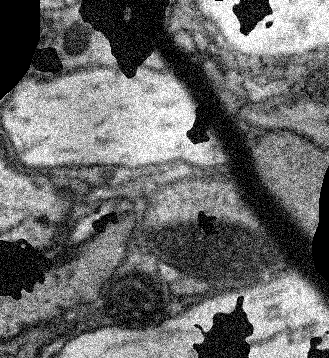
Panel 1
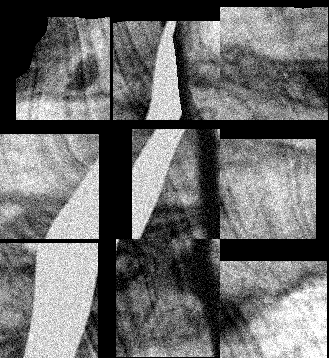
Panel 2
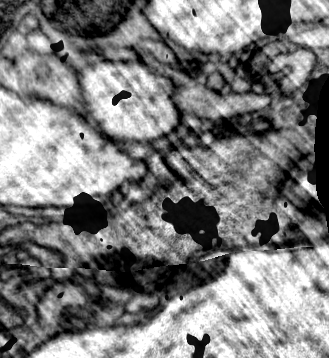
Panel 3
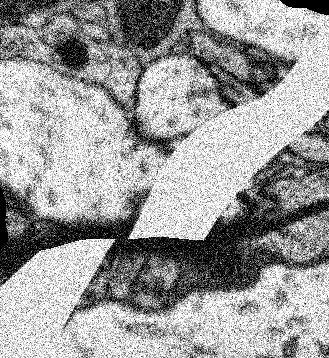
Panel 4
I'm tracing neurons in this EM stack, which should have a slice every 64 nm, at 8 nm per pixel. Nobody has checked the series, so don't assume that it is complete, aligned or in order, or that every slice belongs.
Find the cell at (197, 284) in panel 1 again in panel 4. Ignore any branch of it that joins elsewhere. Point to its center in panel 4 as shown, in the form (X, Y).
(165, 277)

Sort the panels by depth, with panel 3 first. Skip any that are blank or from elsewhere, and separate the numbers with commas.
3, 4, 2, 1

